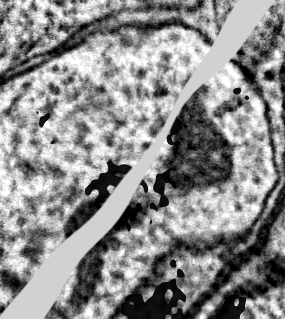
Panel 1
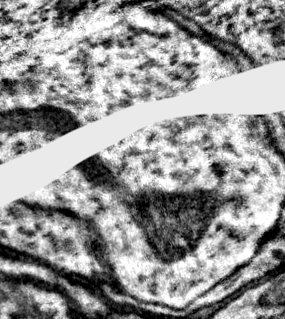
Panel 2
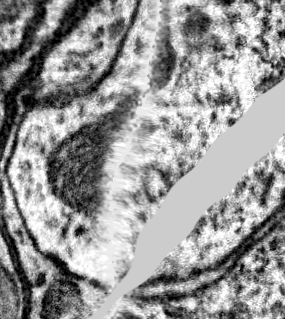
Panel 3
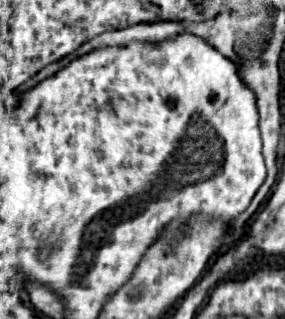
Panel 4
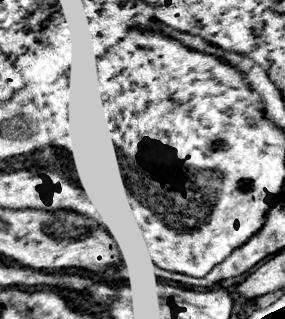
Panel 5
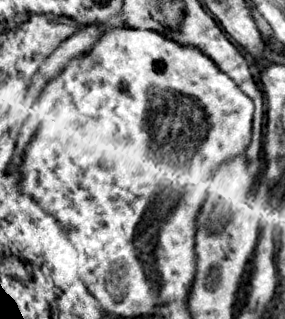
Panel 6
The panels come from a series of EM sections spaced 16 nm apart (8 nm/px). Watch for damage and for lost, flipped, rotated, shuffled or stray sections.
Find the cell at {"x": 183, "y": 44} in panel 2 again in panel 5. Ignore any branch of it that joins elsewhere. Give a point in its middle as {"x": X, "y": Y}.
{"x": 164, "y": 134}

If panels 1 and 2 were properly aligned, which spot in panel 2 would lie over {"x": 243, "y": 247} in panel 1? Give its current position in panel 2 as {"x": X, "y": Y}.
{"x": 107, "y": 292}

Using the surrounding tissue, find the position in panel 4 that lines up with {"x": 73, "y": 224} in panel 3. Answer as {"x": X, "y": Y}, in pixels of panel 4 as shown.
{"x": 215, "y": 106}

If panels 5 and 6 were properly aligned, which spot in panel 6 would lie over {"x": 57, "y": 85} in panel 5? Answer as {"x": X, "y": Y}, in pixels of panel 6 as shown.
{"x": 77, "y": 244}

